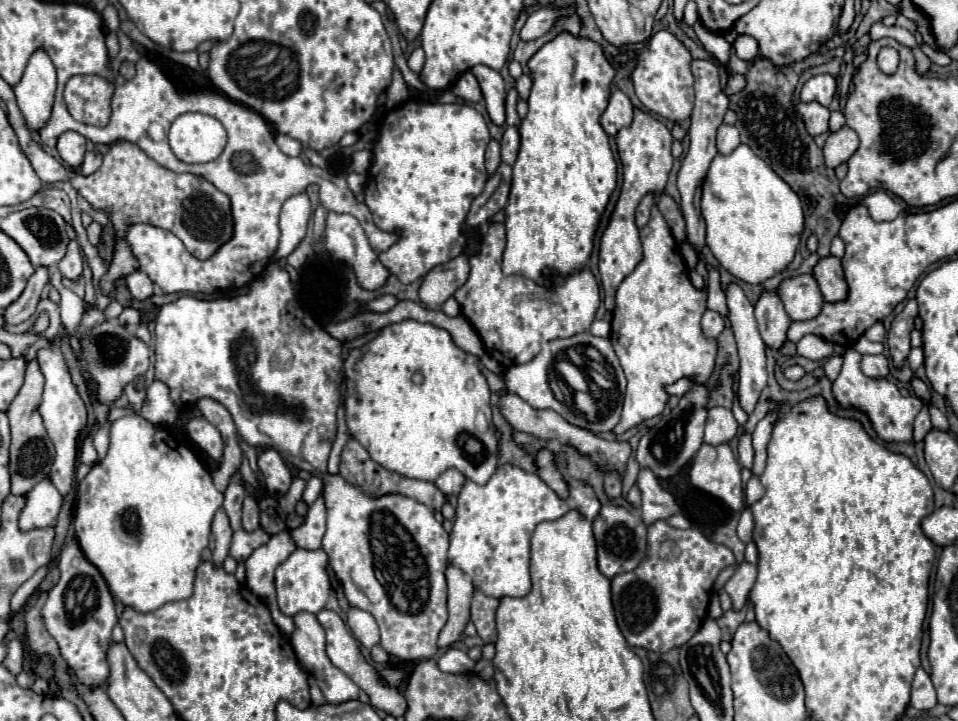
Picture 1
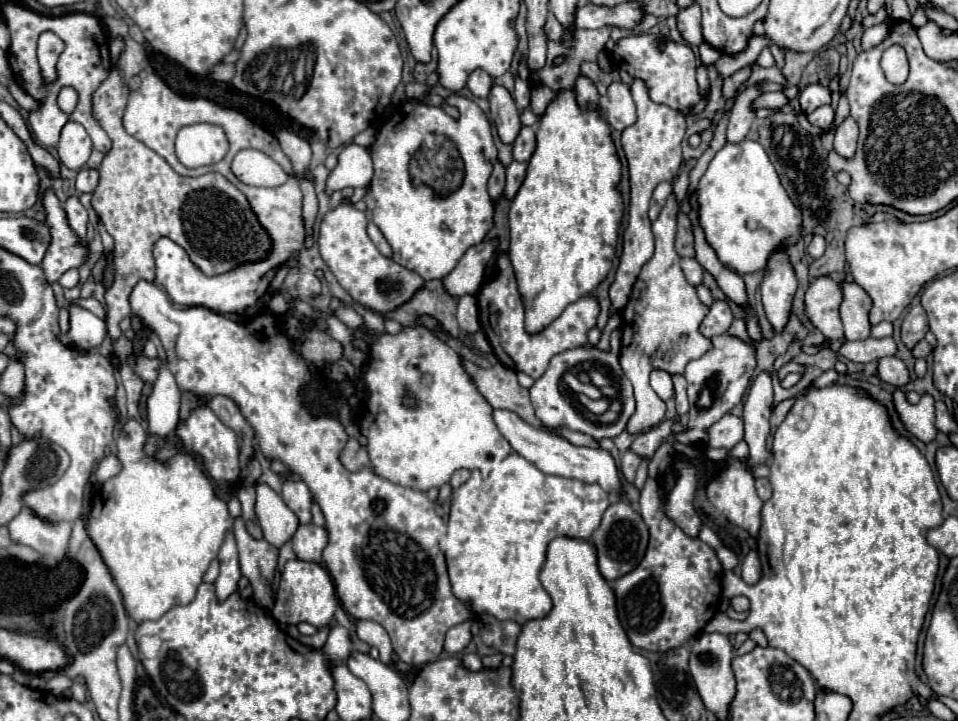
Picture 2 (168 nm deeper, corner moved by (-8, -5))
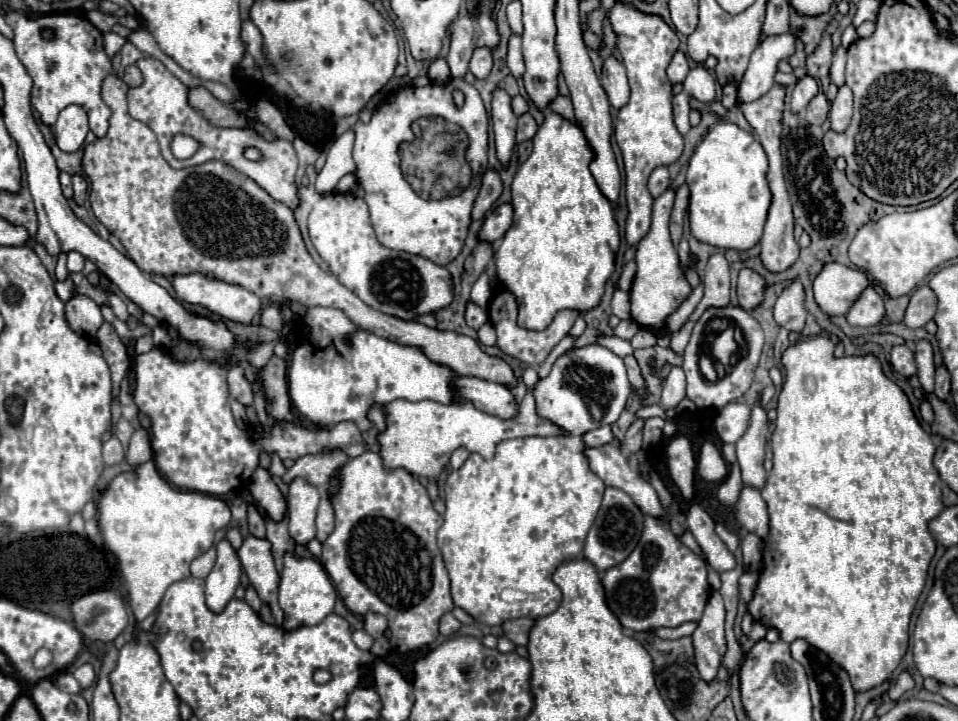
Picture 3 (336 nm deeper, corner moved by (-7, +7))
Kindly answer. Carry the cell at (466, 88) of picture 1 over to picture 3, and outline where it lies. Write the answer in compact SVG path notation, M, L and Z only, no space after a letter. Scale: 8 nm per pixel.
M484 47L476 49L470 59L470 71L474 73L476 79L486 79L488 73L492 71L492 53Z

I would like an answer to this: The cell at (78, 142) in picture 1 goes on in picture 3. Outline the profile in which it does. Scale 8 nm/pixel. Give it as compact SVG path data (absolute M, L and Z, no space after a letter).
M68 105L52 127L56 143L62 151L74 153L84 147L84 139L88 133L88 117L86 111L78 105Z

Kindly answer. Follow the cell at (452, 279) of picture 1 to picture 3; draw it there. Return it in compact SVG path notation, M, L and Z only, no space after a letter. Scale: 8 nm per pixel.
M500 205L490 215L486 215L486 219L478 231L478 239L486 241L486 243L494 243L496 239L504 237L504 233L508 231L510 225L512 225L512 207Z

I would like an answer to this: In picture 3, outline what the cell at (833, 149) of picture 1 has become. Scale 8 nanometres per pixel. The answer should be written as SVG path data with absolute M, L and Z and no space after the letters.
M844 85L838 89L838 95L830 107L830 123L832 123L832 129L836 133L844 133L850 125L850 119L852 119L852 93L850 89Z

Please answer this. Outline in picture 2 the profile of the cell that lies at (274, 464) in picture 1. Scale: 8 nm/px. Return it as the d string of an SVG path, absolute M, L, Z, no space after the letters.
M285 481L281 497L287 503L287 507L297 515L301 525L311 523L313 497L311 497L311 491L307 489L307 485L303 481Z

